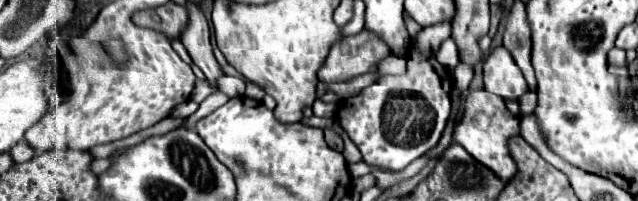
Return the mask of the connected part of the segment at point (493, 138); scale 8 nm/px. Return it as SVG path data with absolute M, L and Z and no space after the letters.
M472 90L466 96L466 112L454 130L454 140L464 146L478 162L488 166L494 174L498 174L504 182L512 180L516 174L516 162L508 152L508 140L520 134L520 118L514 116L500 96L490 94L486 90Z

